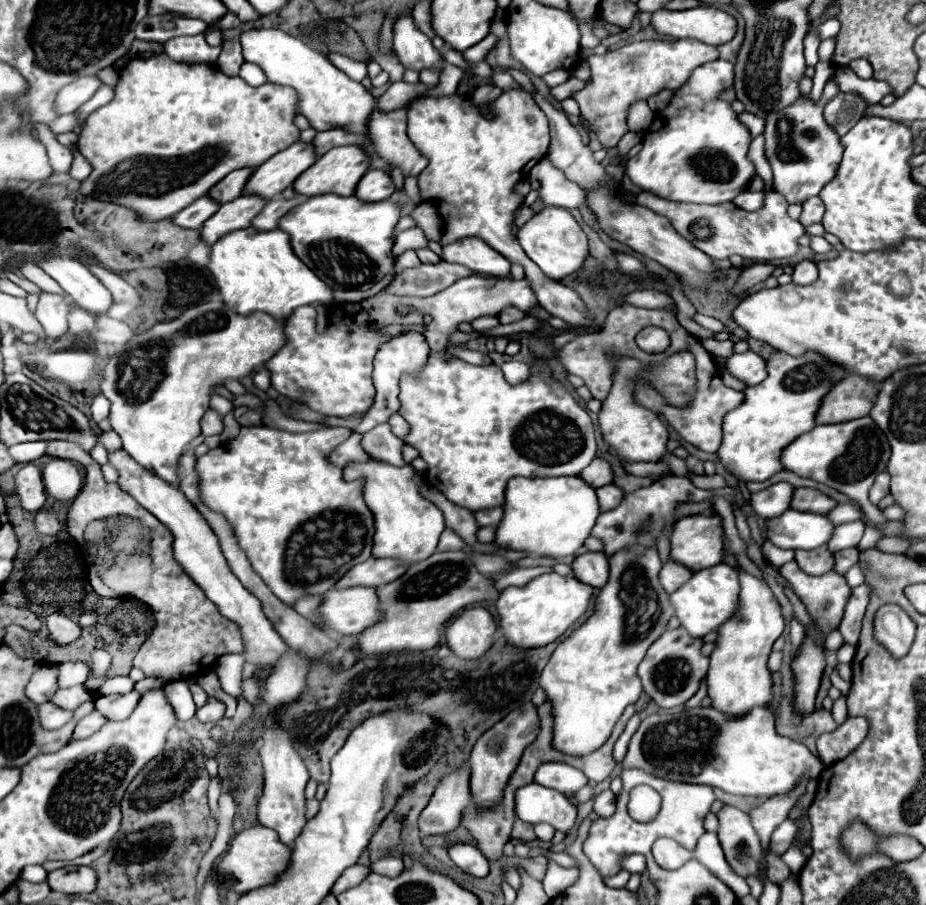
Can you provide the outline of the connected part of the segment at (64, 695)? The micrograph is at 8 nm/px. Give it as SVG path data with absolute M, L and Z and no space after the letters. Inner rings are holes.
M75 686L75 688L61 688L55 696L53 696L53 700L51 702L55 702L55 704L59 704L59 706L63 706L65 710L75 710L79 704L83 704L83 702L87 702L87 700L91 700L93 696L85 690L85 686Z

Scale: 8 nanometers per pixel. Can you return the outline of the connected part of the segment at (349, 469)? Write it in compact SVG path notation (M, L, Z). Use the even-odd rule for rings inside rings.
M381 460L349 462L343 468L343 480L363 480L363 500L367 500L367 508L371 508L375 516L375 558L397 558L403 564L413 564L435 552L439 536L445 530L443 512L419 496L419 484L423 476L417 474L411 464L397 468Z

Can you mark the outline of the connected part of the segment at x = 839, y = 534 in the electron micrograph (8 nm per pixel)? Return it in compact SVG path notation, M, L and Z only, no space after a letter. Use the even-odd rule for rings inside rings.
M847 522L847 524L841 524L835 528L827 548L831 552L837 552L837 550L843 550L843 548L853 548L861 536L863 536L863 530L865 530L865 524L863 522Z

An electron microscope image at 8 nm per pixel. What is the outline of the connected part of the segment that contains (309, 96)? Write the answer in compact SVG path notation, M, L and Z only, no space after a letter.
M253 28L245 30L239 36L243 58L245 62L257 64L273 84L291 86L299 94L299 112L311 122L315 130L331 130L331 128L345 128L357 134L367 132L367 120L373 108L379 110L397 110L407 106L411 98L419 94L427 94L427 86L421 82L407 84L407 82L393 82L389 90L375 100L361 82L351 80L345 72L335 68L321 52L307 46L299 36L291 36L277 28Z

